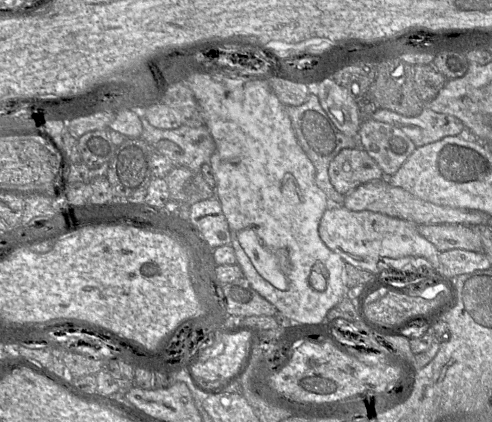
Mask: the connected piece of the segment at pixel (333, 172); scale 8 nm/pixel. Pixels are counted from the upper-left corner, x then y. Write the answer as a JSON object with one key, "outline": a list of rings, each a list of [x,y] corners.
{"outline":[[[362,148],[342,149],[330,162],[328,175],[335,190],[343,195],[347,195],[362,184],[384,178],[381,168]]]}

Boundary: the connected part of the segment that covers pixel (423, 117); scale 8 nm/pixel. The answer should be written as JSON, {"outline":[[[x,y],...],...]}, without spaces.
{"outline":[[[427,106],[415,117],[406,117],[378,108],[372,114],[371,119],[400,129],[416,147],[437,142],[445,137],[466,135],[465,126],[459,119],[451,115],[436,113]]]}

